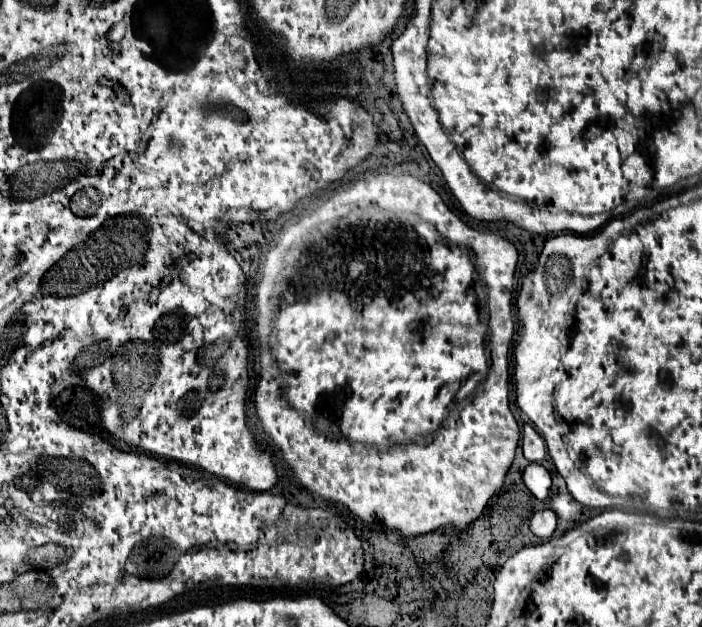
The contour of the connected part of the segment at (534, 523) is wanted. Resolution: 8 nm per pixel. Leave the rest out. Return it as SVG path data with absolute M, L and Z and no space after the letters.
M541 510L541 512L535 512L533 518L531 518L531 532L537 536L537 538L551 538L551 534L555 532L555 526L557 526L557 516L553 510Z

